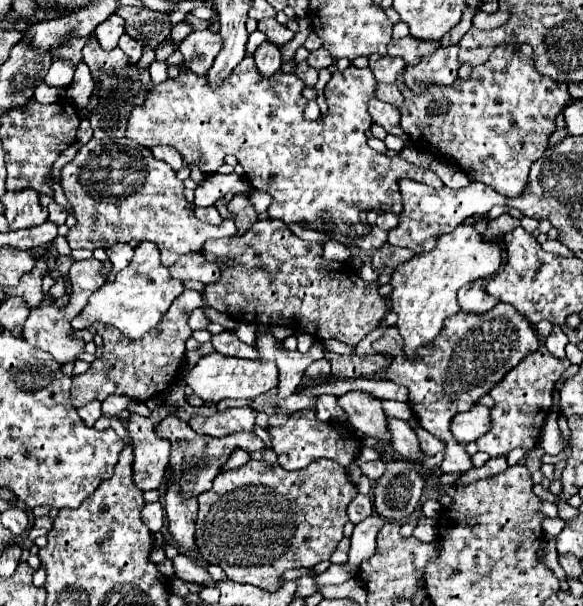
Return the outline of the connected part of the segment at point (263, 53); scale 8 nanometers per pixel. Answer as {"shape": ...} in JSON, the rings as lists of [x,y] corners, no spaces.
{"shape":[[[264,41],[256,53],[254,53],[254,61],[256,61],[256,67],[260,71],[262,77],[270,79],[272,75],[276,75],[282,67],[282,59],[280,59],[280,49],[274,45],[274,43],[268,43]]]}

